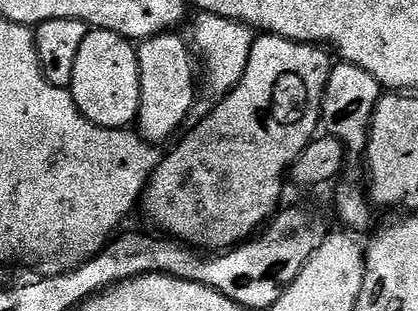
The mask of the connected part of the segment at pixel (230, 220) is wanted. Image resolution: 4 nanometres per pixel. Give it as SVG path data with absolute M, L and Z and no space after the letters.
M258 35L251 46L251 58L247 58L247 70L243 70L241 81L228 94L220 97L210 107L208 114L196 121L197 125L186 134L185 141L170 156L166 155L162 159L153 171L153 177L145 185L143 208L145 204L146 214L162 228L160 231L180 240L182 244L186 244L194 250L200 250L205 254L220 254L228 252L229 249L237 247L238 244L245 243L258 229L268 224L278 209L282 207L281 191L285 188L285 180L287 184L287 173L299 158L299 154L303 154L306 146L318 135L321 124L321 103L323 102L323 94L327 90L327 82L334 63L334 57L322 45L300 44L282 36Z

